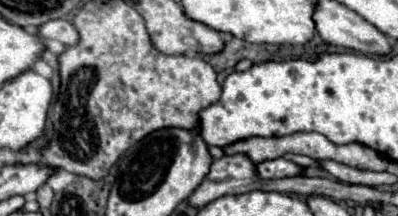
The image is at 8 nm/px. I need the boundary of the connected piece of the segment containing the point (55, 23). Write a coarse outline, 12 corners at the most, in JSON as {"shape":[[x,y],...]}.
{"shape":[[50,20],[38,36],[74,46],[80,36],[70,20]]}

